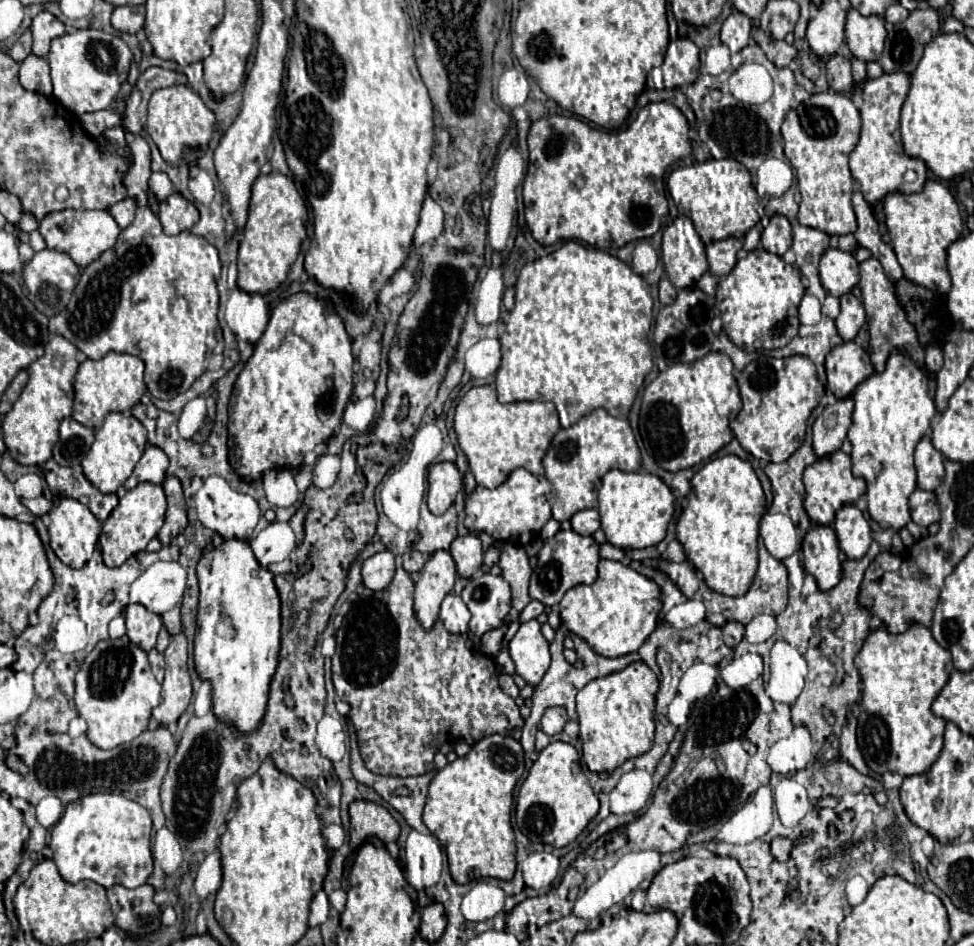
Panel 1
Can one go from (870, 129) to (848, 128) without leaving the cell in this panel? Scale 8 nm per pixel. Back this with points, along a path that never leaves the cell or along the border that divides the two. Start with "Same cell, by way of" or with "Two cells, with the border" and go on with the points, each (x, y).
Two cells, with the border (857, 188), (857, 183), (851, 174), (848, 161), (849, 154), (855, 149), (860, 138), (862, 120), (859, 106)

